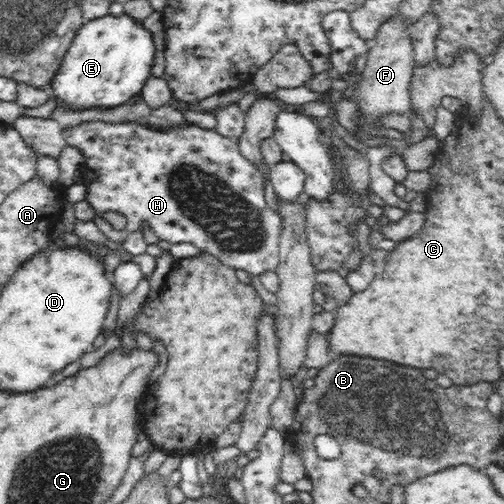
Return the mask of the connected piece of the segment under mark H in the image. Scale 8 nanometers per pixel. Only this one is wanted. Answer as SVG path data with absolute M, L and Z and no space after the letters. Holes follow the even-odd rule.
M126 120L122 124L92 121L64 126L62 137L66 144L80 150L84 164L94 175L84 200L90 206L90 218L108 239L123 244L132 232L140 231L144 222L160 241L172 244L188 242L235 271L243 270L251 275L276 271L280 264L280 215L268 207L264 199L264 177L240 152L237 140L222 136L215 128L203 129L193 124L154 129ZM110 210L126 216L128 223L122 230L114 230L101 217Z

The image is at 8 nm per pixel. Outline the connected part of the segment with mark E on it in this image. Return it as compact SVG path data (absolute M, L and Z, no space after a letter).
M128 13L120 16L110 15L97 17L90 20L78 29L70 48L63 58L59 71L55 74L54 82L51 83L54 95L59 100L58 107L64 109L89 109L94 107L112 108L130 101L139 95L144 82L150 78L150 70L154 66L154 42L152 34L142 26L141 21L136 21Z

